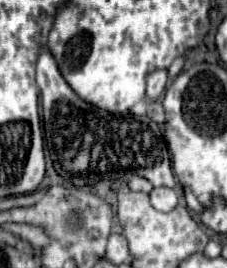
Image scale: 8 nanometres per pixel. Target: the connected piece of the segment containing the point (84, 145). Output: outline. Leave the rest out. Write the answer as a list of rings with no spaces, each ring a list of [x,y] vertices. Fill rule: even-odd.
[[[43,47],[37,59],[37,85],[41,89],[41,107],[43,107],[43,131],[47,151],[51,155],[55,171],[75,187],[95,185],[97,181],[121,179],[129,173],[141,175],[153,183],[153,187],[165,185],[175,187],[175,177],[171,171],[171,161],[167,153],[165,139],[155,121],[147,115],[137,117],[137,127],[129,117],[113,115],[103,109],[97,109],[83,99],[65,83],[61,77],[55,59],[49,49]]]

